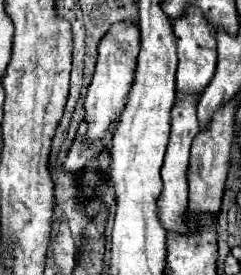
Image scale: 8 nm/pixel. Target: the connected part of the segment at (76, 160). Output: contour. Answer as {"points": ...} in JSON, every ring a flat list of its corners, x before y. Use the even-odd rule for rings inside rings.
{"points":[[81,122,77,134,75,134,75,140,65,156,65,162,63,162,63,170,69,172,69,174,77,174,85,168,87,160,93,156,93,152,89,152,89,148,85,148,85,144,81,144,81,136,85,136,85,122]]}

